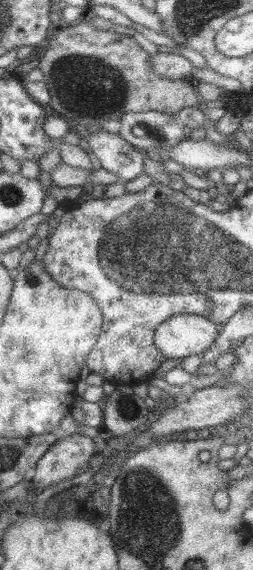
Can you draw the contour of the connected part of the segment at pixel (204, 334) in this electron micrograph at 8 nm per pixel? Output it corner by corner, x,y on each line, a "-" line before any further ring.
178,314
163,321
153,335
157,350
168,358
185,358
207,352
219,327
212,320
194,314

